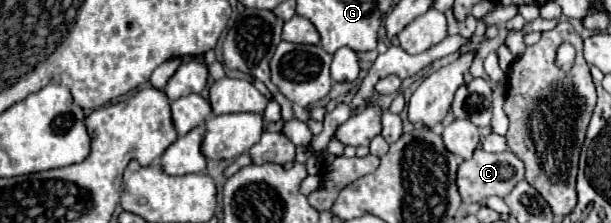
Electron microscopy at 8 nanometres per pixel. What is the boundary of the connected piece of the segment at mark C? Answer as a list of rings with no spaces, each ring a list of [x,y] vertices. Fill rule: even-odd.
[[[478,147],[470,159],[460,161],[456,185],[458,185],[458,193],[462,197],[462,203],[480,203],[482,199],[486,199],[490,195],[506,197],[514,189],[514,185],[522,179],[524,179],[524,165],[518,157],[514,157],[514,153],[510,153],[510,151],[486,153],[482,147]]]

